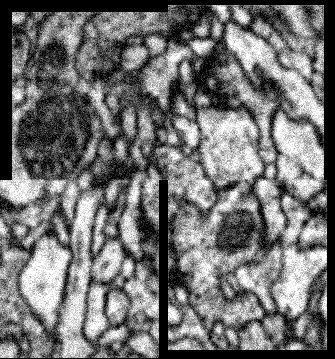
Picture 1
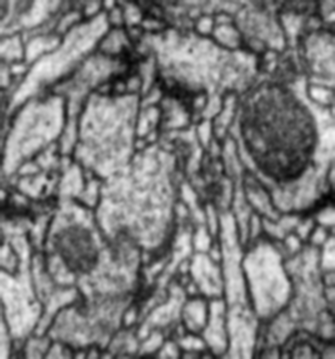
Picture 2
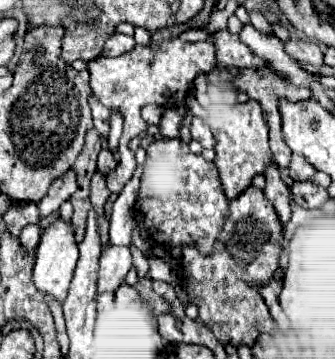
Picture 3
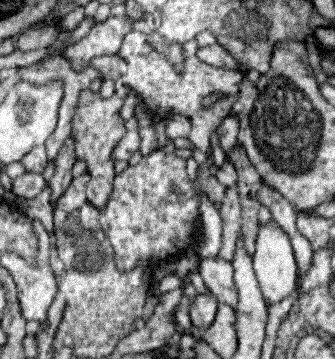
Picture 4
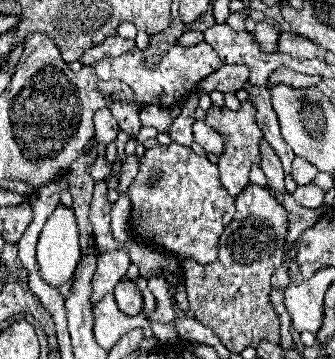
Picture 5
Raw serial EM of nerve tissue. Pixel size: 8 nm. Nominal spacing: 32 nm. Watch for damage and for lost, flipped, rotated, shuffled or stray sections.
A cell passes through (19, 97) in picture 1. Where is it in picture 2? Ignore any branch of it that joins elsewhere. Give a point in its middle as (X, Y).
(320, 95)

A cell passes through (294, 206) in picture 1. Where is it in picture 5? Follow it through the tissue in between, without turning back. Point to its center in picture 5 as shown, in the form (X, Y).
(305, 302)

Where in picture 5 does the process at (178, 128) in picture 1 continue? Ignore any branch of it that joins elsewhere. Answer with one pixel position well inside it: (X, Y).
(209, 139)

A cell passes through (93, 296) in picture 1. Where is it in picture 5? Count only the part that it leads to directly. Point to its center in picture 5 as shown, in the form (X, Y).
(109, 324)

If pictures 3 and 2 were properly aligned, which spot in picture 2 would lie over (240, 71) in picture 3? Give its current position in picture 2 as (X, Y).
(107, 62)

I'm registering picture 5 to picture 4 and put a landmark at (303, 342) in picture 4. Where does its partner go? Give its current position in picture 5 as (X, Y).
(28, 332)

